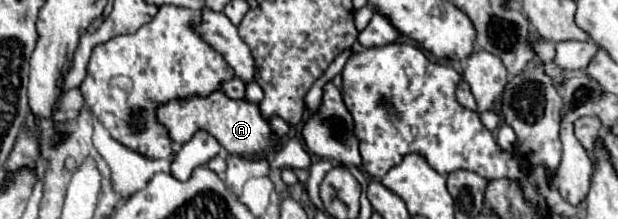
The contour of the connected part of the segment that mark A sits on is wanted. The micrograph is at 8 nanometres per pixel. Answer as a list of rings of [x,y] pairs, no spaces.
[[[212,92],[208,98],[196,96],[190,100],[172,100],[158,108],[158,118],[168,128],[176,150],[188,142],[196,130],[208,130],[226,148],[228,154],[238,154],[240,158],[268,158],[280,144],[280,138],[276,136],[270,122],[262,118],[262,112],[256,104],[246,100],[232,100],[224,92]]]

